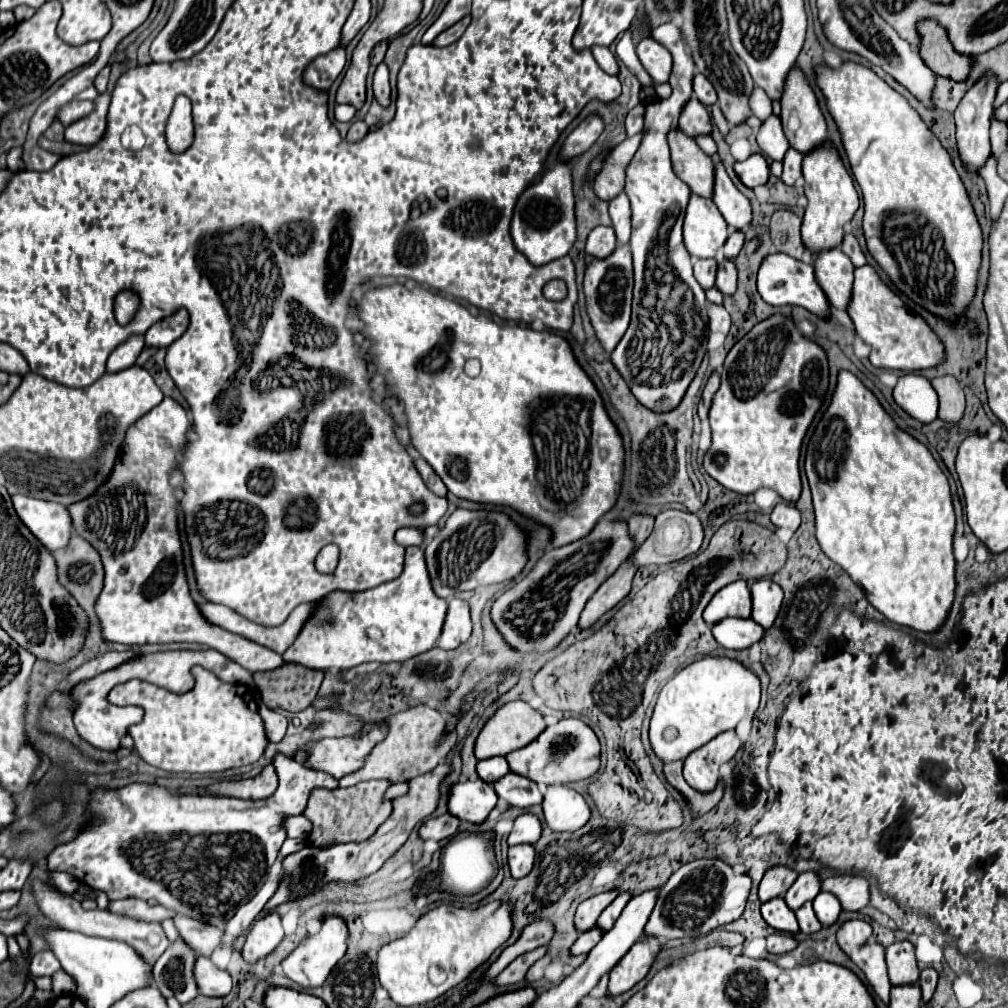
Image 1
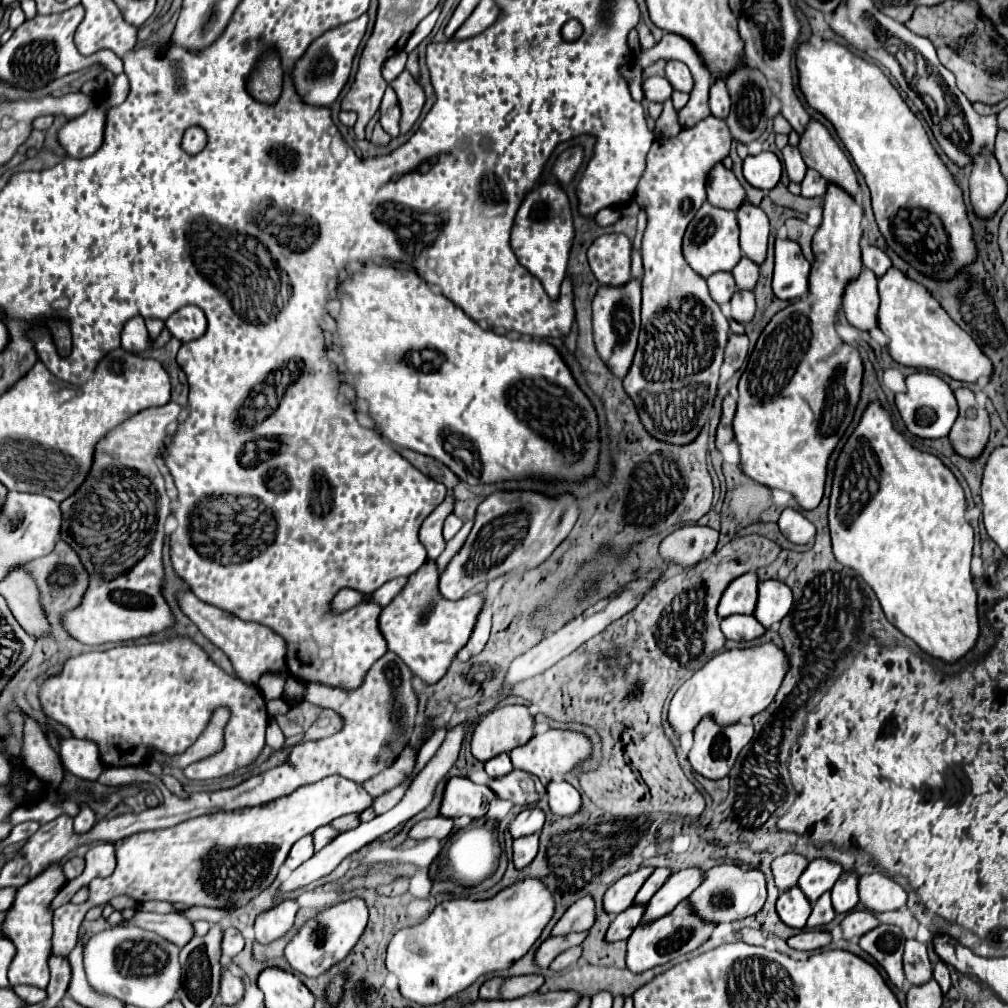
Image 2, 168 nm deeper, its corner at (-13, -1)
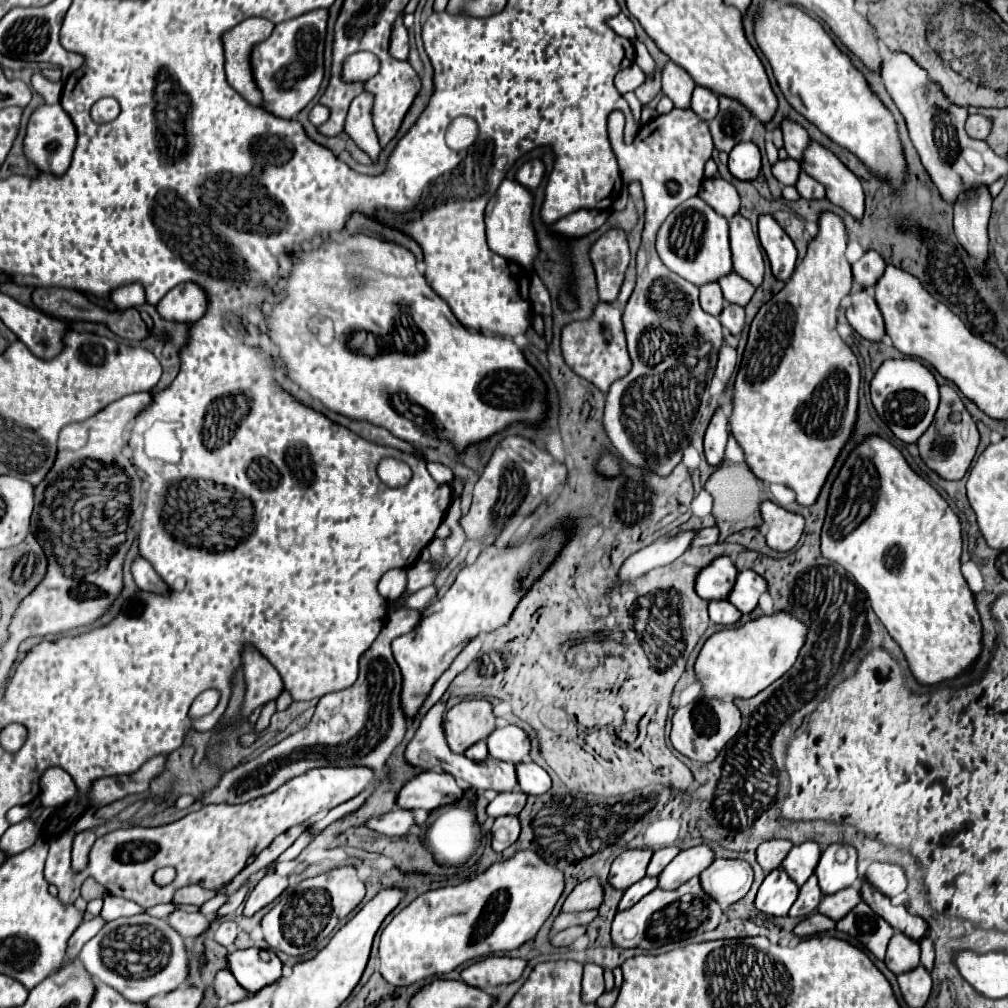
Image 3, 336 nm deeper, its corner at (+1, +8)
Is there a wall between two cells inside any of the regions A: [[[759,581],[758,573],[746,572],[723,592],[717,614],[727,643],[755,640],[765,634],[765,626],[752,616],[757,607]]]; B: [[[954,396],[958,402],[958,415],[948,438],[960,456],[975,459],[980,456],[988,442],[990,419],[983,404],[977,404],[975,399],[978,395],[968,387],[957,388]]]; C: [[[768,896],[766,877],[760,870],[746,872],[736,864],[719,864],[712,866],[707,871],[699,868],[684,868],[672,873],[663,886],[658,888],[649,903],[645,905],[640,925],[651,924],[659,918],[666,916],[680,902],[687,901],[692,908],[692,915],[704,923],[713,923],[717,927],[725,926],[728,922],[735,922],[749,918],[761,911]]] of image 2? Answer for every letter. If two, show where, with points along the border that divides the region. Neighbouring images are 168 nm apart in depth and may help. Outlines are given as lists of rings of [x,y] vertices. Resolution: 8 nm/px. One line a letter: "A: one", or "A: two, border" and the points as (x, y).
A: two, border (751, 615), (733, 613), (721, 619)
B: one
C: two, border (704, 871), (699, 884), (685, 898), (686, 900)

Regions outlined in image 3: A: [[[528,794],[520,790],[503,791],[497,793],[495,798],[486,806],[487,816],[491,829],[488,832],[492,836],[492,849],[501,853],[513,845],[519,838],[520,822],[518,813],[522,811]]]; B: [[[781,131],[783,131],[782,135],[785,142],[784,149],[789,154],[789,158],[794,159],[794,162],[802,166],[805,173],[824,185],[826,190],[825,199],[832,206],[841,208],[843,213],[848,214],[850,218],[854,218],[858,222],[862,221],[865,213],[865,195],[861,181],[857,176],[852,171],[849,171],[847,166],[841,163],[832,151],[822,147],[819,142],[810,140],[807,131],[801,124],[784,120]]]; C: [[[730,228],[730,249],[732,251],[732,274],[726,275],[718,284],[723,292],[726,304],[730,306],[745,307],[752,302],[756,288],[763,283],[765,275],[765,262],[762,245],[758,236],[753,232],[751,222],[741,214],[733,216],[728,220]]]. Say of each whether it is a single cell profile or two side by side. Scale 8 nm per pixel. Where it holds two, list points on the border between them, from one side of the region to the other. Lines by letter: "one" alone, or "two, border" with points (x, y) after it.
A: two, border (517, 816), (512, 814), (497, 815), (490, 821)
B: two, border (811, 140), (803, 153), (801, 165)
C: two, border (733, 271), (745, 280), (756, 287)

